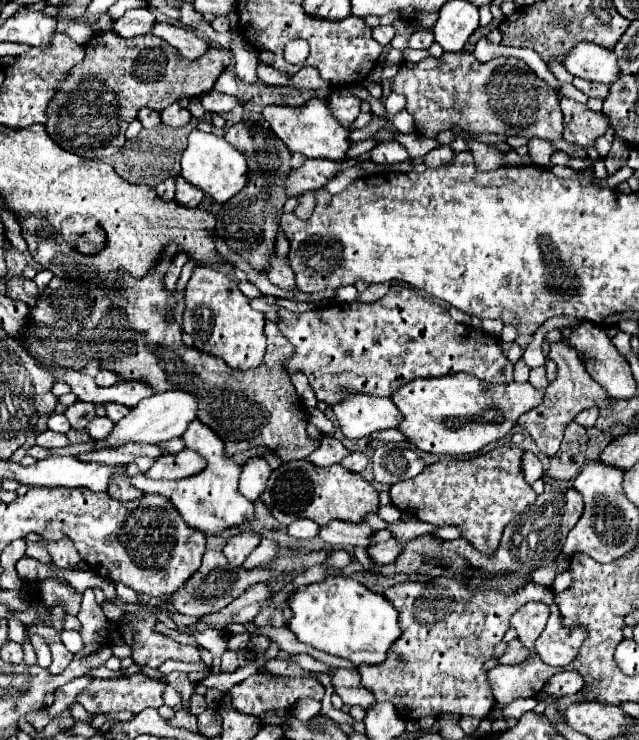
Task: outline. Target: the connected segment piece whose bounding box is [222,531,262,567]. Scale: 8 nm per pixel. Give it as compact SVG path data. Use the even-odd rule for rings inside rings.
M240 531L238 535L230 537L228 543L224 545L224 555L228 557L228 561L236 567L242 565L242 561L260 545L260 535L252 533L252 531Z

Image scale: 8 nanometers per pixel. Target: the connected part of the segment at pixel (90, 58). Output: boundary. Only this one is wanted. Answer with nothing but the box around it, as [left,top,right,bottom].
[46,31,230,159]

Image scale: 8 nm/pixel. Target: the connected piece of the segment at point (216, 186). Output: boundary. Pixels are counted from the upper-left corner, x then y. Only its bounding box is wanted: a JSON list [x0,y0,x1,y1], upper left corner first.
[182,129,248,203]

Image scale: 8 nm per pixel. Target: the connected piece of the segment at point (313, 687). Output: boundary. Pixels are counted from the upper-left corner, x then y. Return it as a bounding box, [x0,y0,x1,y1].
[230,673,324,717]

